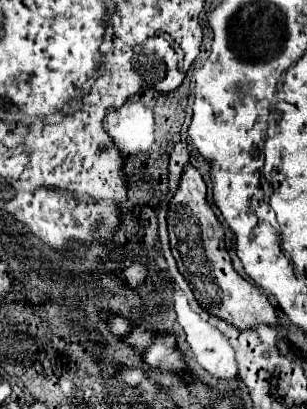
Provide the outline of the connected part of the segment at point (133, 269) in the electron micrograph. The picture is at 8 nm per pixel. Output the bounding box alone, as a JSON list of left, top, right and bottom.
[125,263,147,287]

